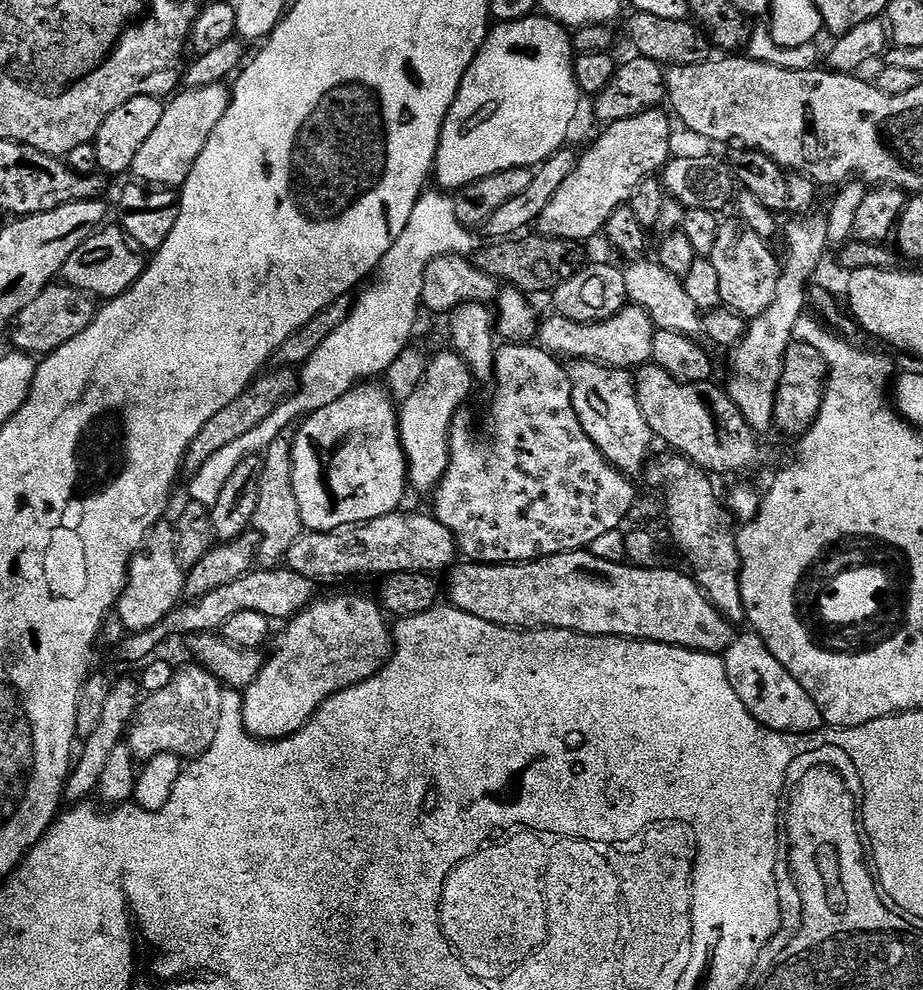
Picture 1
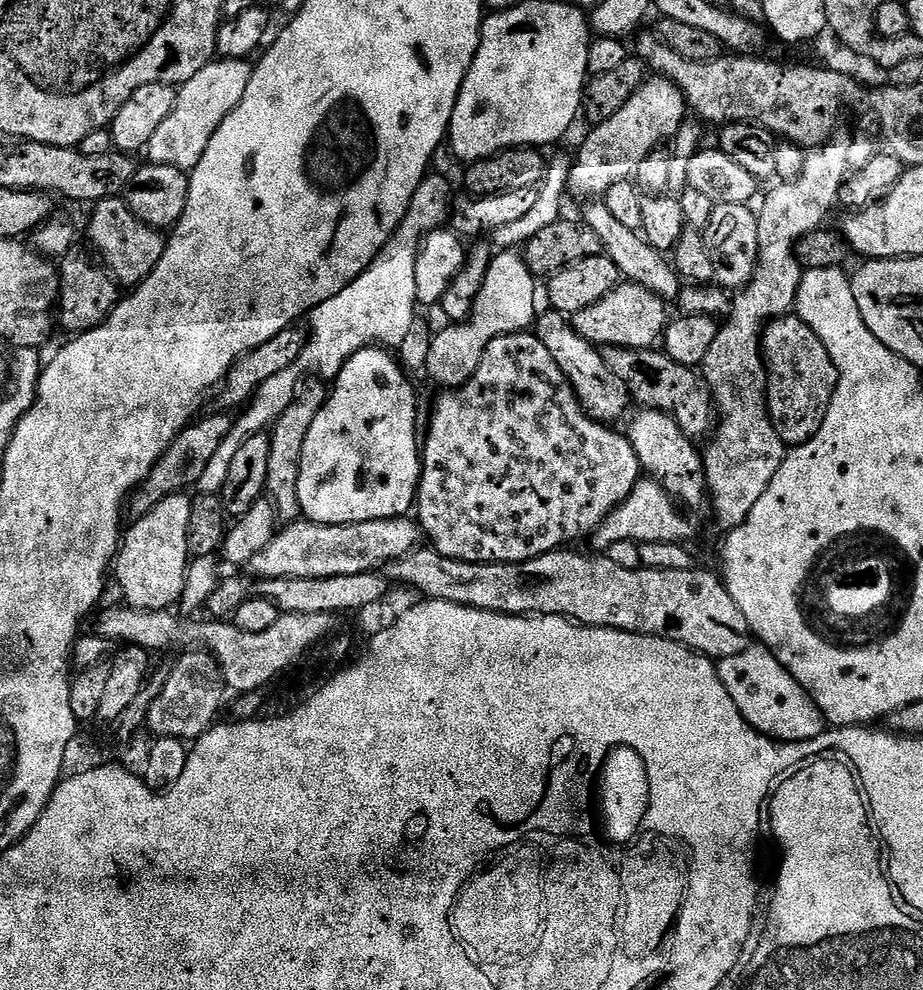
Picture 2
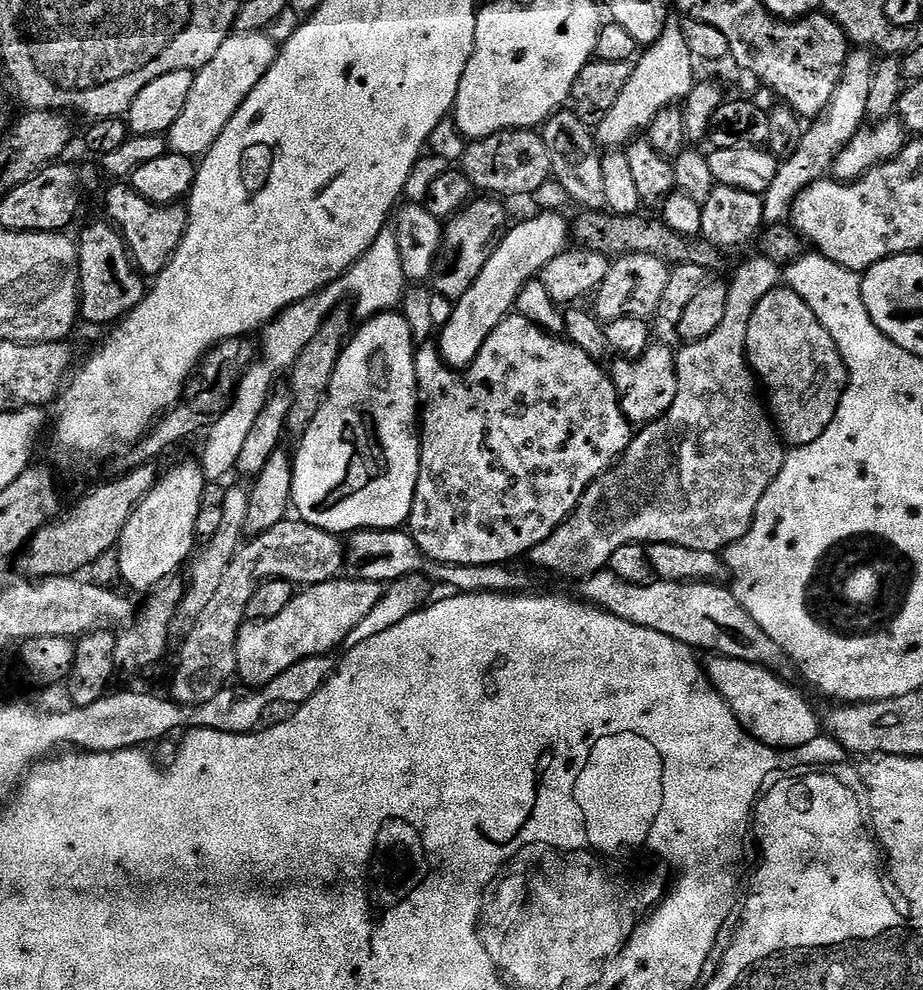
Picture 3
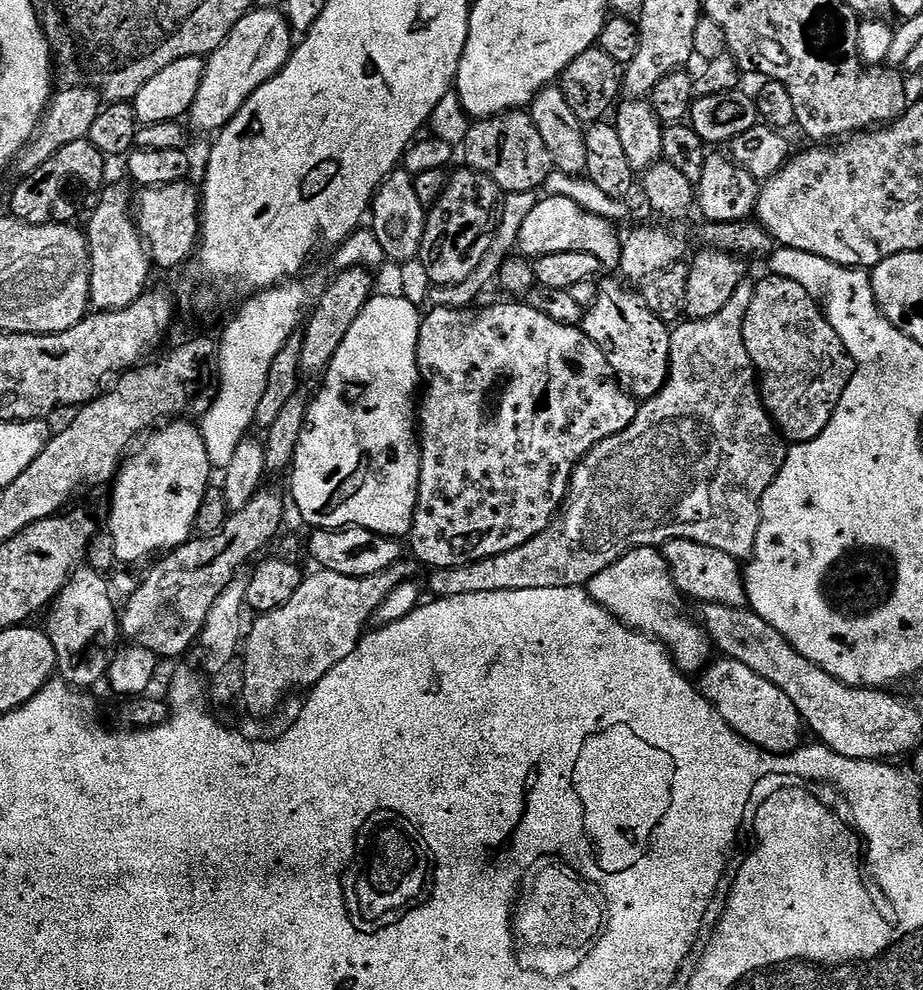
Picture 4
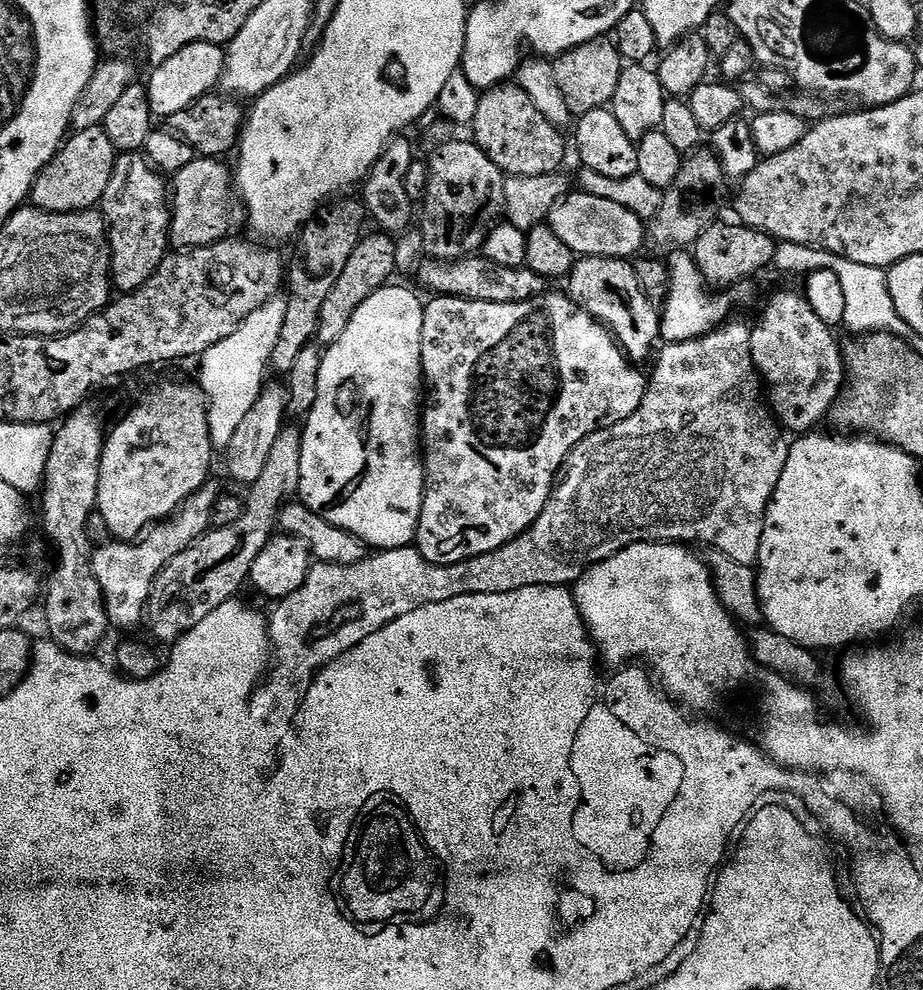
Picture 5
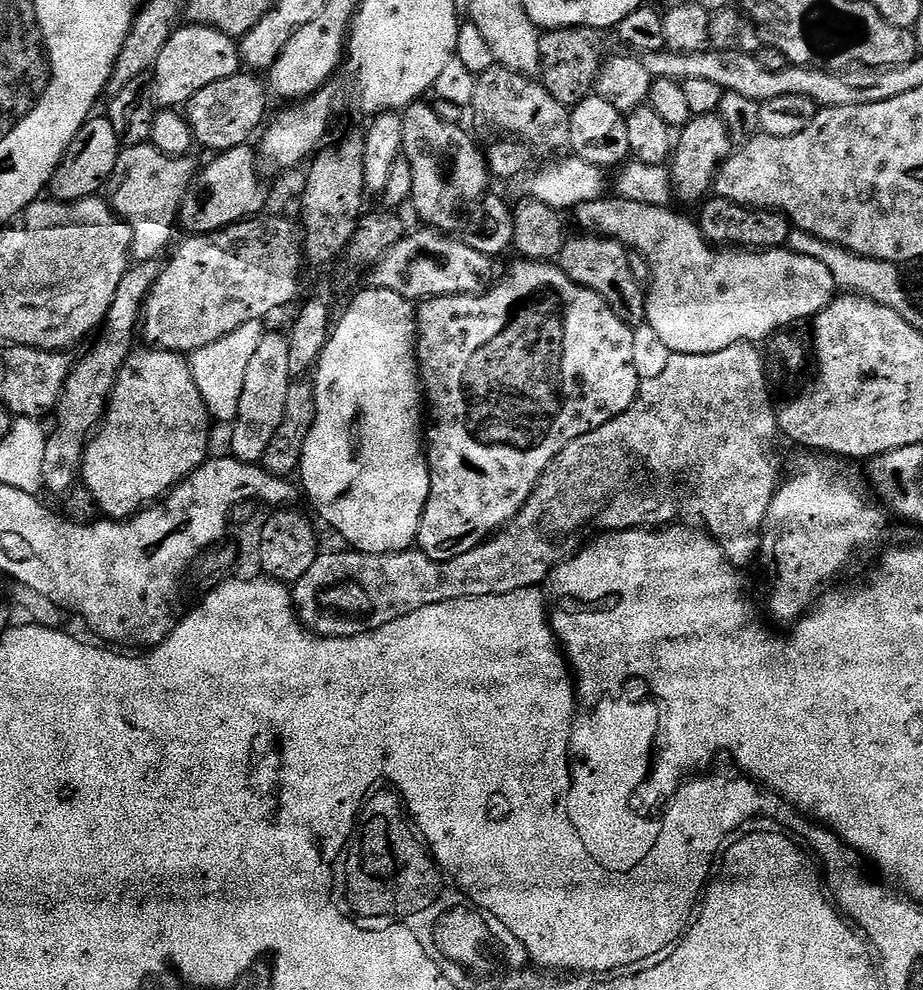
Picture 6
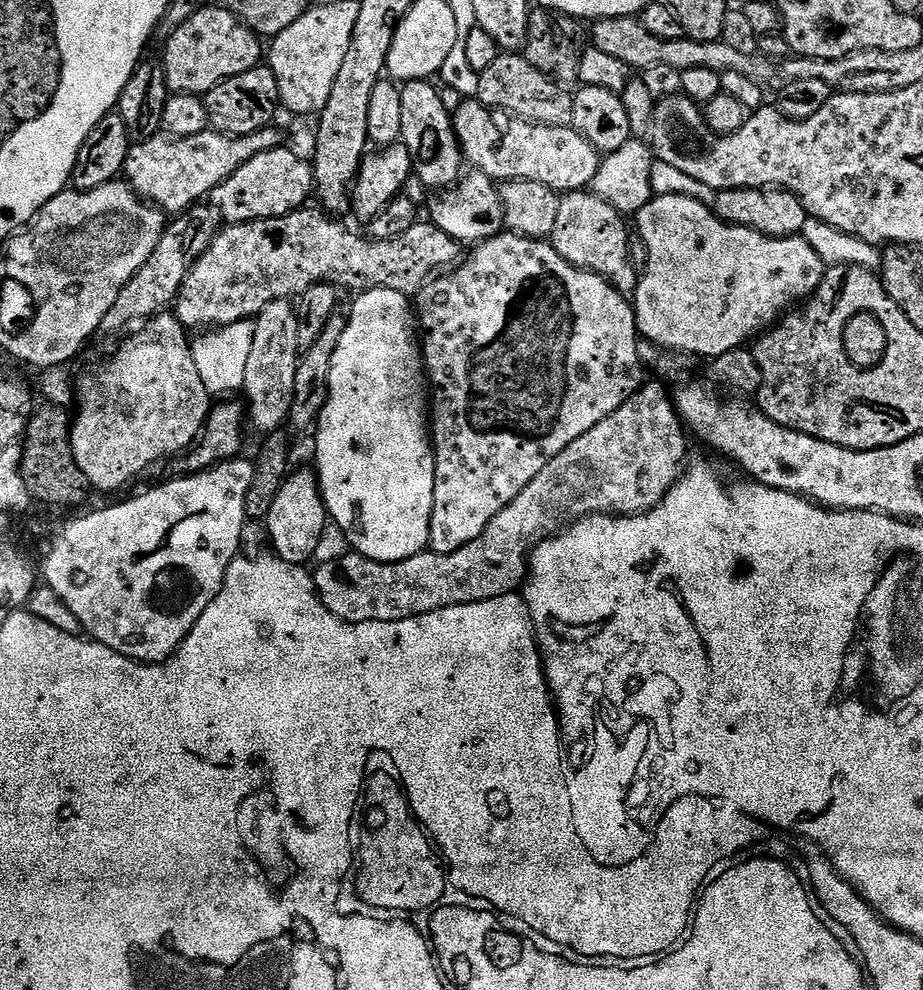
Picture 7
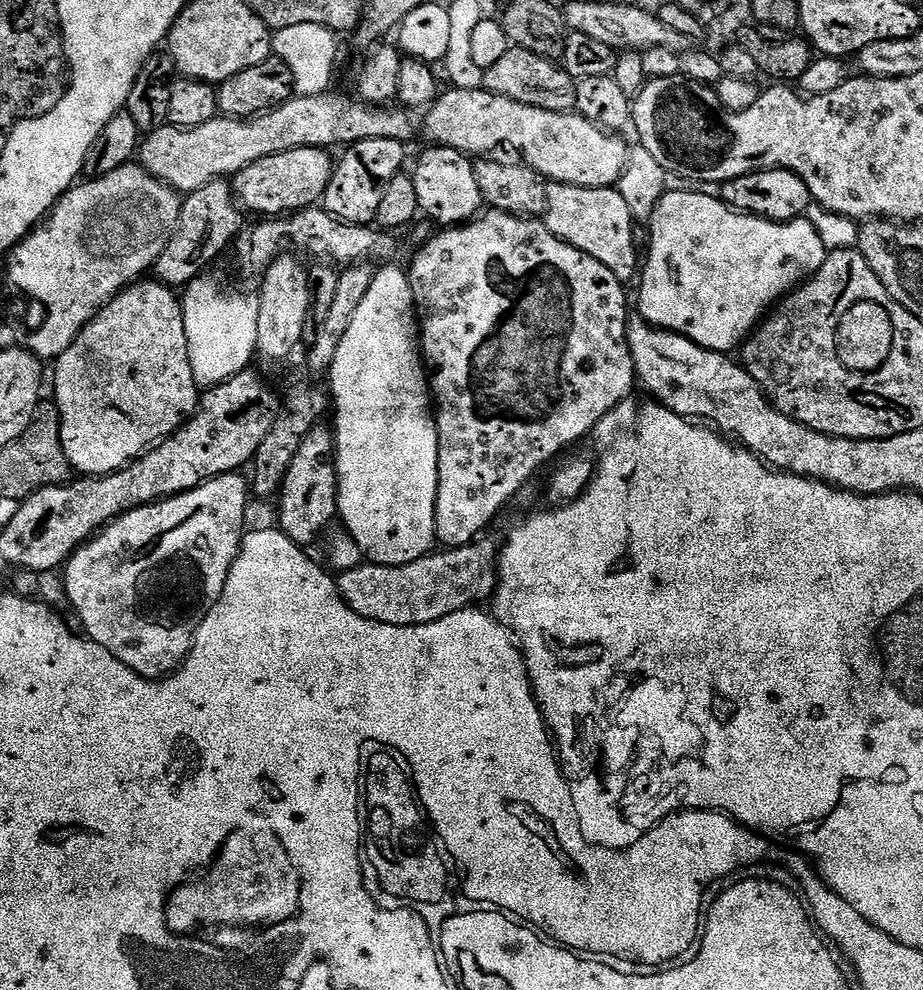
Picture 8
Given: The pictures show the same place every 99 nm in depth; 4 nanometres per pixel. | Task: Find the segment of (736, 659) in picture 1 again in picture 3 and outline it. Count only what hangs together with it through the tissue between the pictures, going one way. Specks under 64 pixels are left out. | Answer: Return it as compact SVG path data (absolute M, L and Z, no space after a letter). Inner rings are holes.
M713 655L706 678L718 690L748 733L767 748L801 748L821 735L821 717L812 704L792 684L787 684L776 672L755 664L752 658L739 660Z

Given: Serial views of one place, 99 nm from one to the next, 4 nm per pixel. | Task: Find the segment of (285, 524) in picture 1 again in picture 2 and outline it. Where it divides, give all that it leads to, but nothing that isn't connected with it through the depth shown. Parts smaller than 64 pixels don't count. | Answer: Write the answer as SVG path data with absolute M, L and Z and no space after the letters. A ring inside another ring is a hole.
M319 378L305 379L296 387L296 397L292 404L276 419L270 429L270 470L266 474L266 496L276 507L281 521L299 521L302 513L298 502L298 474L302 470L302 446L306 446L306 434L310 425L318 418L318 410L328 401L330 395L325 381Z

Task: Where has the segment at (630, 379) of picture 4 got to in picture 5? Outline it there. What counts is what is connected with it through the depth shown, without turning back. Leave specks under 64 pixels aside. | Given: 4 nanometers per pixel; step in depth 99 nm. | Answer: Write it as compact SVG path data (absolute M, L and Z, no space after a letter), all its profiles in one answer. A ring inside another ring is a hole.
M581 255L573 266L572 273L566 277L567 284L567 295L612 333L629 361L640 362L636 360L644 360L648 355L653 355L657 347L656 340L661 339L661 313L639 288L633 265L627 259Z

